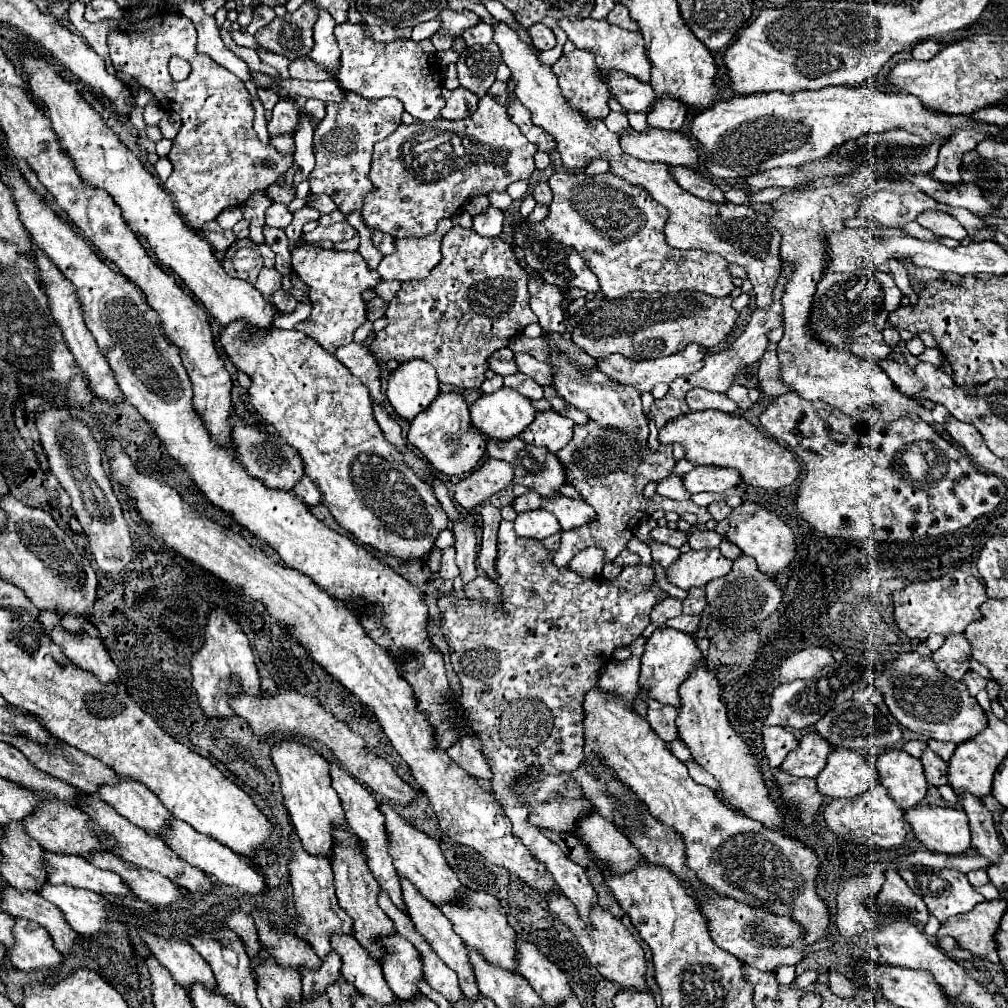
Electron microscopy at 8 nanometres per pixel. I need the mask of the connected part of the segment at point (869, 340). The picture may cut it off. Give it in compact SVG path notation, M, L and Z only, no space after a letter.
M869 332L851 340L851 352L861 358L885 358L891 352L891 348L883 342L881 332Z

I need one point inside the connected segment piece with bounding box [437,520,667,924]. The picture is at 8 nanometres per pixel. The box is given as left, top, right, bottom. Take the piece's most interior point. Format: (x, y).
(525, 663)

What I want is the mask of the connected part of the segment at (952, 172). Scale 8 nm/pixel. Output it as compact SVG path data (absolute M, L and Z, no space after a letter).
M955 132L955 136L951 136L951 140L939 148L939 160L933 170L933 178L941 184L957 186L961 182L959 158L973 150L981 140L983 136L979 136L979 132Z

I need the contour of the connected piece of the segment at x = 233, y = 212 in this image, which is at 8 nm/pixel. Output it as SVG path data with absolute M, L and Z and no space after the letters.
M227 208L227 210L223 210L217 218L219 218L219 224L221 224L223 228L233 228L233 226L243 218L243 214L241 214L239 208Z

